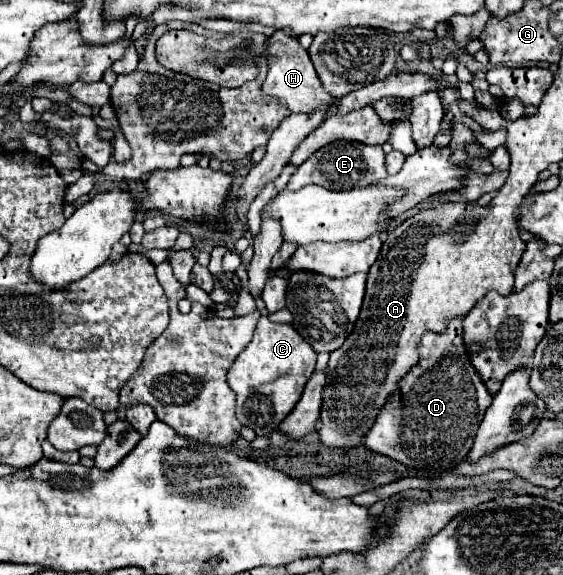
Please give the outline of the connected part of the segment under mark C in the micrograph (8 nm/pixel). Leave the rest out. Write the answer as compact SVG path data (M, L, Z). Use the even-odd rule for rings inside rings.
M266 316L258 320L252 342L238 354L228 372L228 384L236 392L236 416L258 436L270 434L290 414L302 396L304 384L316 366L314 348L290 326L270 322Z

